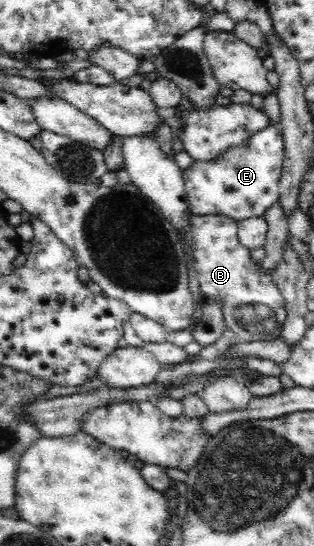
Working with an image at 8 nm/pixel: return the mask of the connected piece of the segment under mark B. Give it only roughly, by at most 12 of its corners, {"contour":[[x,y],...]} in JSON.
{"contour":[[190,214],[200,293],[237,341],[281,335],[284,296],[238,221]]}

